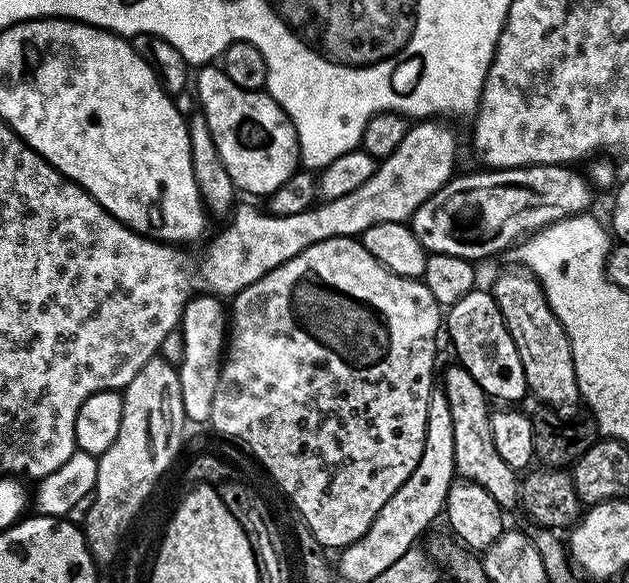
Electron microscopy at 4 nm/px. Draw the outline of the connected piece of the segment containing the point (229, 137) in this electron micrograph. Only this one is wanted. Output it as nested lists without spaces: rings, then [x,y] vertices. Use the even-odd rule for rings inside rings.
[[[203,65],[193,75],[193,91],[197,96],[198,110],[209,125],[209,133],[213,133],[213,145],[217,145],[217,153],[221,153],[221,161],[225,161],[225,169],[229,169],[229,177],[235,182],[240,192],[248,191],[251,195],[269,197],[289,177],[300,170],[299,138],[295,132],[293,121],[281,109],[279,102],[268,95],[266,90],[250,91],[241,89],[241,85],[233,85],[224,73],[222,66]]]

